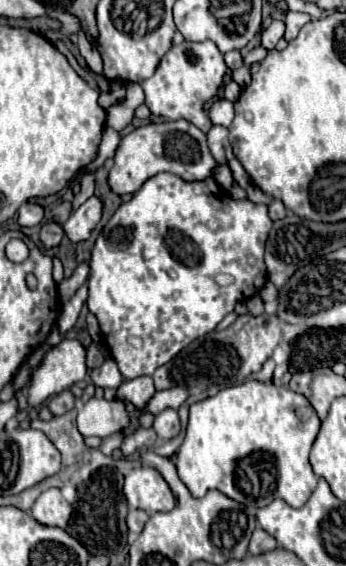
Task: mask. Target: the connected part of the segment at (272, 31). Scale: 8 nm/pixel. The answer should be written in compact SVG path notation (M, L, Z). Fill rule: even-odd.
M273 20L271 26L261 36L261 46L267 48L269 52L273 52L277 42L283 38L283 34L285 34L285 24L281 20Z

